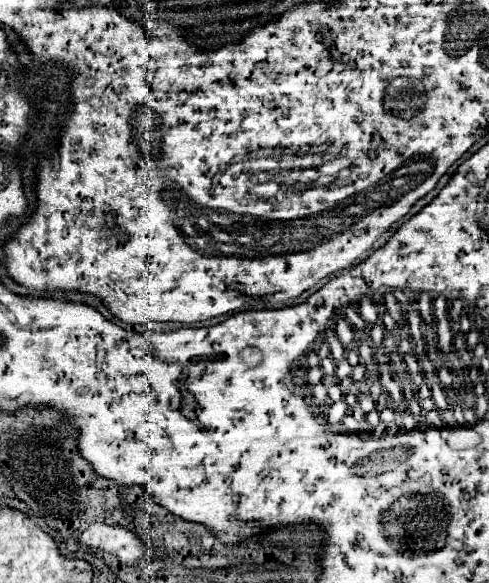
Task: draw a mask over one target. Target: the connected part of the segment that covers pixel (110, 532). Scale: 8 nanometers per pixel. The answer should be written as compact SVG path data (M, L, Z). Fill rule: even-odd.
M105 523L91 525L87 531L81 533L79 545L111 553L123 565L131 565L131 563L143 559L143 555L145 555L145 545L141 543L141 539L137 535L133 535L131 531L125 531L119 525L115 525L115 527L105 525Z

